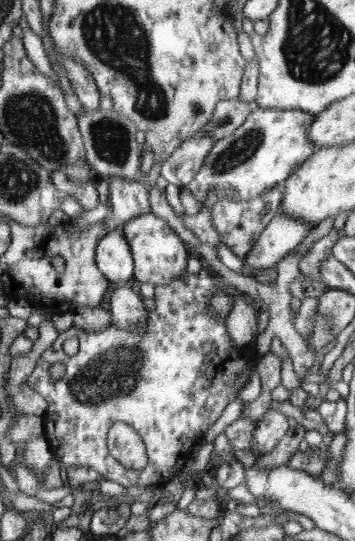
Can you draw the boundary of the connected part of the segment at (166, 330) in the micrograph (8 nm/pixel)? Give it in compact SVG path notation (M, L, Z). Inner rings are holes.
M204 266L203 269L200 270L200 273L189 274L190 275L183 274L171 284L167 283L166 285L159 285L155 288L155 301L157 305L155 311L147 311L149 325L147 325L145 329L137 329L136 335L123 332L121 327L115 327L115 323L111 323L111 325L109 325L107 329L103 329L103 331L81 331L81 329L70 325L67 327L67 330L60 333L54 343L40 355L27 384L31 389L40 393L43 399L47 401L48 407L45 414L42 415L44 433L48 436L48 441L52 443L52 450L57 451L56 459L61 464L66 467L87 467L94 469L94 471L104 479L116 481L125 487L131 487L132 485L141 487L162 485L175 477L177 471L187 465L188 460L191 459L191 455L193 455L193 450L201 443L207 430L216 423L215 421L221 417L221 414L225 411L225 407L229 405L229 402L235 400L239 391L245 387L245 385L241 383L240 378L242 376L245 377L247 379L246 383L249 383L252 375L250 363L253 362L253 359L260 359L261 350L264 345L263 341L260 339L260 341L255 344L243 345L242 347L235 345L235 341L229 337L227 327L225 327L225 318L229 315L219 315L219 319L217 319L217 317L213 317L209 314L207 302L212 299L212 294L215 289L213 283L215 282L215 277L217 277L216 273L210 267ZM73 336L78 337L79 349L75 355L68 356L67 353L63 351L63 343L67 341L67 338ZM55 363L63 363L63 365L65 365L65 374L59 380L51 380L51 375L48 372L48 368L51 365L55 365ZM116 422L129 425L142 438L145 444L147 465L139 472L123 470L121 464L109 453L106 440L109 429Z

